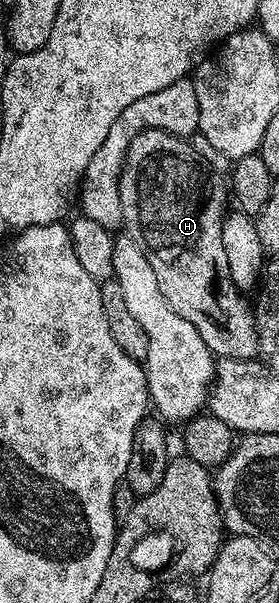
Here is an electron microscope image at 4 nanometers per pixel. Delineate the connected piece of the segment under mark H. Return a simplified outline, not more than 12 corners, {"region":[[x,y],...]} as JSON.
{"region":[[145,130],[122,168],[125,233],[219,359],[259,357],[227,277],[228,186]]}

